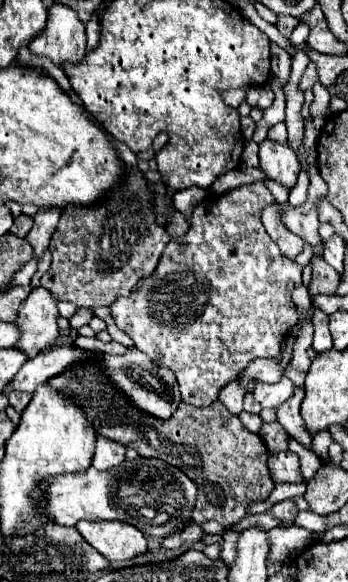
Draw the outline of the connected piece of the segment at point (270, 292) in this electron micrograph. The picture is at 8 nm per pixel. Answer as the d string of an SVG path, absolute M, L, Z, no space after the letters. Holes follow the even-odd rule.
M262 182L244 184L222 196L202 200L190 214L188 232L170 240L156 270L140 280L142 286L132 288L130 296L120 296L110 304L110 314L116 326L134 340L134 346L140 352L176 374L182 400L196 408L210 406L218 398L218 390L228 382L238 380L250 360L278 356L286 334L298 322L292 292L302 284L302 266L282 256L262 226L260 214L264 206L272 202L274 196ZM166 312L174 314L168 322L164 318Z

